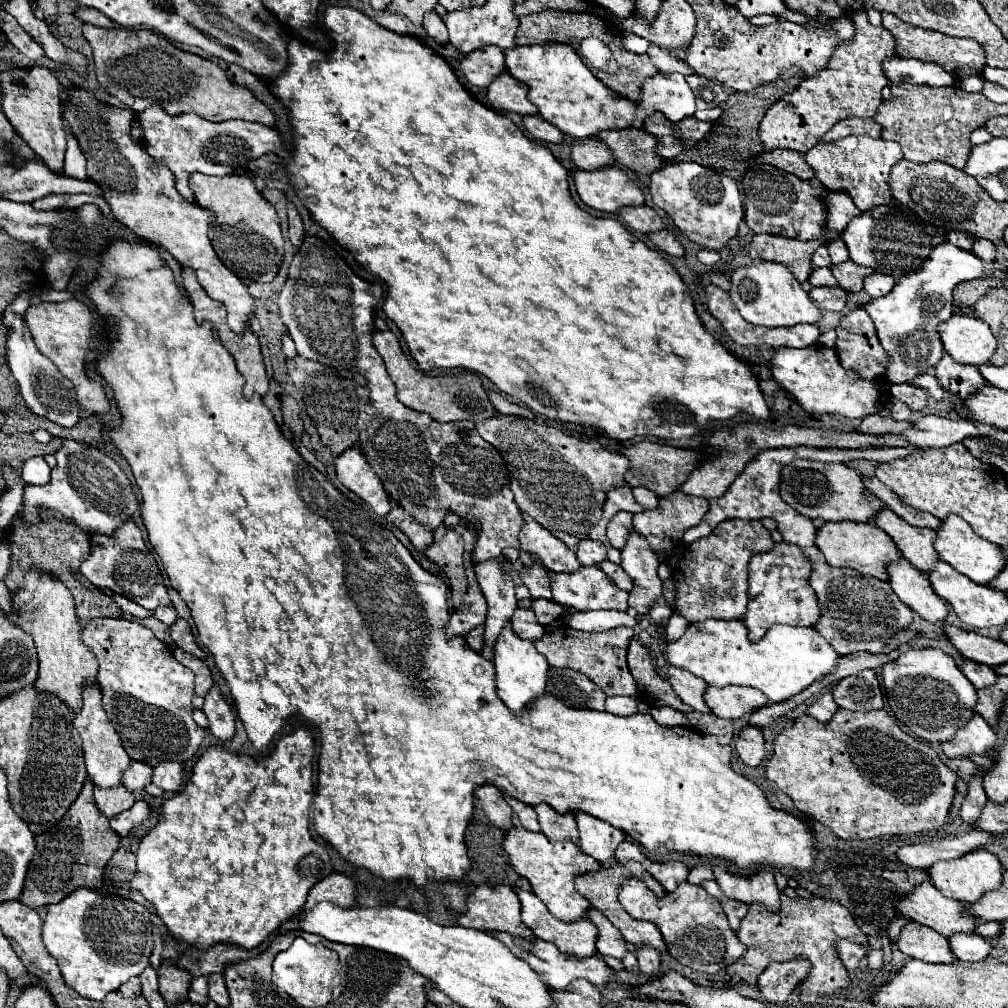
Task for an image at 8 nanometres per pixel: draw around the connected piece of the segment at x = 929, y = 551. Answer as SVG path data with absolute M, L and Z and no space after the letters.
M890 509L880 511L876 515L874 523L894 539L902 557L908 559L918 571L928 573L932 569L932 565L936 565L940 561L940 557L936 555L934 547L932 547L932 543L936 539L936 533L932 529L916 529L916 527L908 525L904 519L900 519Z

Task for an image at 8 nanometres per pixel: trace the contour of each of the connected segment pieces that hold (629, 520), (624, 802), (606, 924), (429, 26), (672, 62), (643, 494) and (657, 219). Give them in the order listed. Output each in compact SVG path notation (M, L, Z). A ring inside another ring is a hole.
M620 511L612 517L612 521L608 523L608 541L612 543L612 547L616 549L624 549L624 543L628 541L628 535L634 531L634 515Z
M126 241L108 245L102 253L100 277L88 287L88 295L106 323L116 323L118 329L118 341L104 345L104 349L110 351L100 357L98 371L112 387L116 405L122 411L122 425L120 429L110 431L110 437L128 459L142 491L142 519L148 529L148 539L164 563L170 585L190 607L198 627L198 637L214 655L216 667L230 689L236 713L240 711L240 721L254 749L258 753L266 751L276 733L292 715L300 717L304 725L312 725L314 731L318 731L320 755L318 791L314 797L314 831L326 839L346 861L368 869L372 875L384 881L408 879L416 887L442 881L460 881L470 871L464 835L474 815L474 791L480 785L494 783L498 789L502 789L502 793L524 801L526 805L548 803L558 813L584 811L608 821L630 835L648 857L658 861L672 859L676 855L696 855L700 859L722 859L736 871L750 871L756 865L814 871L818 863L818 841L810 827L792 813L774 809L758 785L738 775L730 765L730 745L720 745L716 737L698 735L694 729L660 727L650 713L618 717L610 715L608 711L570 709L552 695L542 695L522 715L516 715L504 707L502 699L496 695L496 671L492 663L488 663L480 653L472 651L464 637L446 637L446 625L452 613L448 607L446 583L422 569L410 551L392 535L392 531L382 523L380 517L374 515L368 505L350 501L324 475L310 467L294 449L294 445L282 435L272 413L260 397L244 397L244 377L238 373L232 355L220 343L218 333L208 323L196 323L190 301L178 291L172 271L164 265L154 245ZM482 699L486 699L486 705L480 705Z
M590 909L588 911L588 919L598 927L598 953L602 955L610 955L614 959L622 959L626 953L628 953L628 947L626 947L626 941L622 937L622 933L596 909Z
M434 11L424 17L424 29L426 29L428 37L432 37L436 43L440 43L440 45L448 43L448 29L446 29L444 21Z
M650 45L648 50L646 51L650 60L656 67L658 67L658 71L662 73L684 73L682 71L682 63L681 60L671 55L671 52L667 49L660 49L660 47L656 47L656 45Z
M642 487L634 489L634 499L636 499L644 509L656 509L656 507L658 507L658 501L660 501L660 497L656 497L656 493L652 493L652 491L648 491L648 489L642 489Z
M648 205L642 207L622 207L620 209L620 217L624 219L624 223L640 233L652 233L652 231L662 231L666 225L662 221L662 217Z

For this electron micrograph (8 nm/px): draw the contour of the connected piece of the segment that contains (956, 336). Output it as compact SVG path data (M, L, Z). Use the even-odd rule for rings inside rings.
M954 313L938 331L944 351L960 363L984 365L996 351L992 329L974 315Z

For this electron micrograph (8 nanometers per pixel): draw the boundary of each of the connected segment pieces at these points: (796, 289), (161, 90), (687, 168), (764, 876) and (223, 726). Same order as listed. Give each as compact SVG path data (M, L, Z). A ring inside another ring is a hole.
M758 261L750 267L740 267L732 273L730 283L732 283L730 297L738 307L740 315L748 323L764 325L764 327L782 327L782 325L798 325L798 323L818 325L822 319L822 313L816 307L816 303L812 303L810 295L802 289L802 285L796 281L790 269L782 263Z
M84 25L84 37L92 45L96 75L100 85L120 103L134 111L160 105L168 115L196 113L208 121L256 121L268 127L276 125L274 111L256 99L256 95L228 79L226 71L214 61L182 51L152 29L102 29Z
M668 163L650 175L650 193L656 207L664 209L674 225L694 243L720 251L736 233L744 219L738 183L698 163Z
M714 867L714 875L722 891L740 903L752 905L760 903L768 907L768 911L778 913L780 909L780 891L776 887L774 875L768 871L762 871L752 877L740 877L734 873L728 873L724 867Z
M216 685L204 695L202 711L208 717L208 729L214 737L218 737L220 741L228 741L234 735L234 713Z

